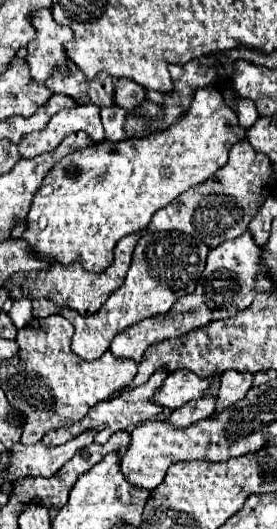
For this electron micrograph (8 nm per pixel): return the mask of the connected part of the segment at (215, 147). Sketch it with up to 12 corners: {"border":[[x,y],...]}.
{"border":[[214,87],[166,131],[50,169],[38,257],[102,273],[116,243],[246,139]]}

